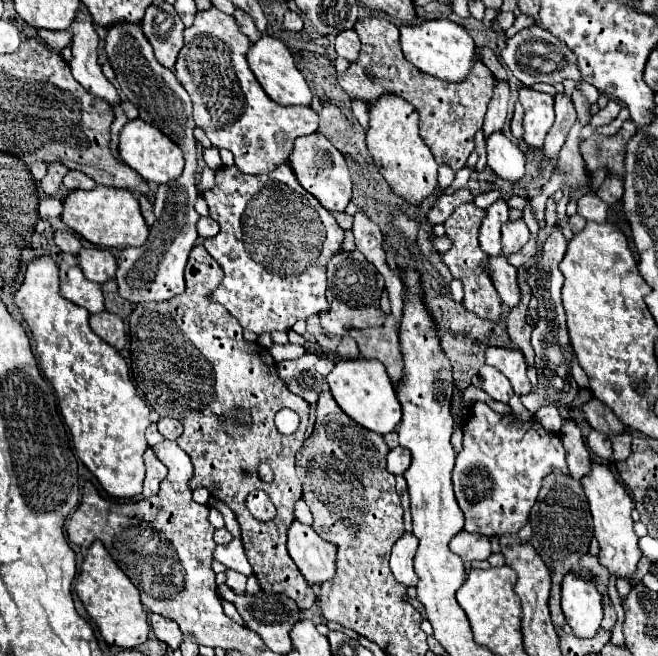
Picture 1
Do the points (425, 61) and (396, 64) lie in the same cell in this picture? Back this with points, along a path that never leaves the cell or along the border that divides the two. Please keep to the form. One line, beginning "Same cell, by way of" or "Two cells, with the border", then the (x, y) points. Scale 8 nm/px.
Two cells, with the border (400, 24), (399, 42), (407, 62), (412, 63), (423, 74), (431, 75), (431, 78), (438, 78), (446, 83), (459, 83)

